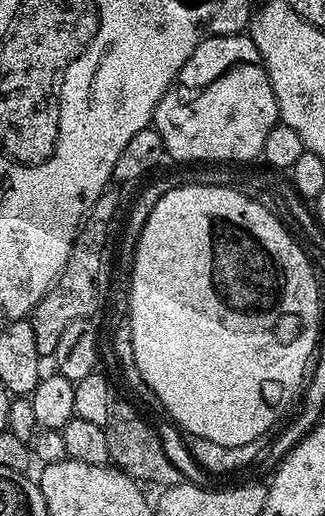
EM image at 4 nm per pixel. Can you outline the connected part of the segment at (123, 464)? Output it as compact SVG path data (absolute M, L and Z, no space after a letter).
M115 399L110 418L105 424L111 463L140 484L148 483L158 486L157 488L165 488L181 483L182 476L177 466L168 458L159 434L140 416L141 411L129 402Z

